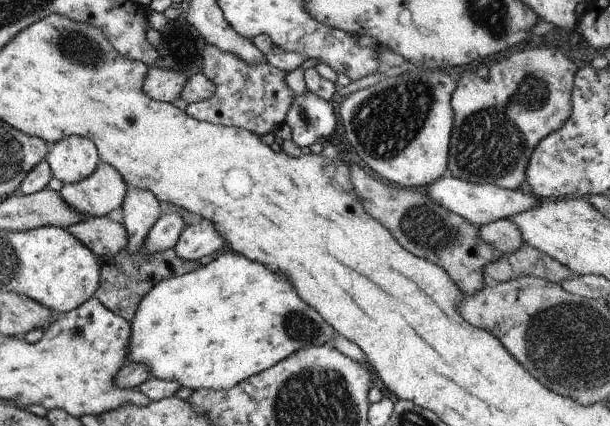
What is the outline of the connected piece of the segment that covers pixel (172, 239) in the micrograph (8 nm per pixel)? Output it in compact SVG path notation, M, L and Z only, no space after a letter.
M178 209L176 212L166 210L162 216L155 222L149 234L145 238L145 250L149 254L155 252L165 252L177 245L182 231L187 224L184 222L186 216L183 210Z

